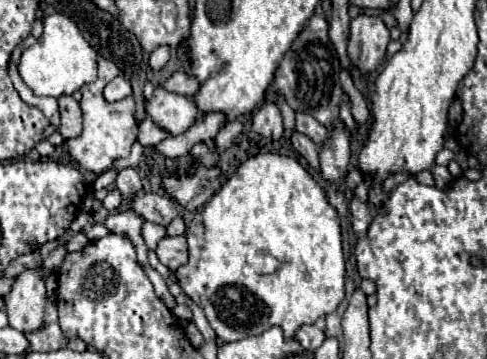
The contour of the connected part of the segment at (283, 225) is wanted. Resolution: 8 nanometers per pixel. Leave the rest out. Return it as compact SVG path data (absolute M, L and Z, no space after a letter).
M259 153L259 155L251 157L249 161L245 161L227 179L227 183L221 187L221 191L215 193L213 199L193 217L191 225L187 227L185 237L187 237L187 245L189 245L189 261L187 261L187 265L183 265L175 271L177 281L183 289L183 293L189 295L205 311L209 325L213 327L217 337L225 343L247 339L247 335L261 335L265 329L271 329L271 327L281 327L285 333L285 339L293 339L295 331L299 331L299 327L313 325L319 317L333 313L339 307L339 303L343 301L345 263L343 263L343 247L341 247L341 231L339 231L337 211L327 203L323 189L311 179L311 175L299 165L299 161L295 161L291 157L283 157L283 155L275 155L275 153Z

